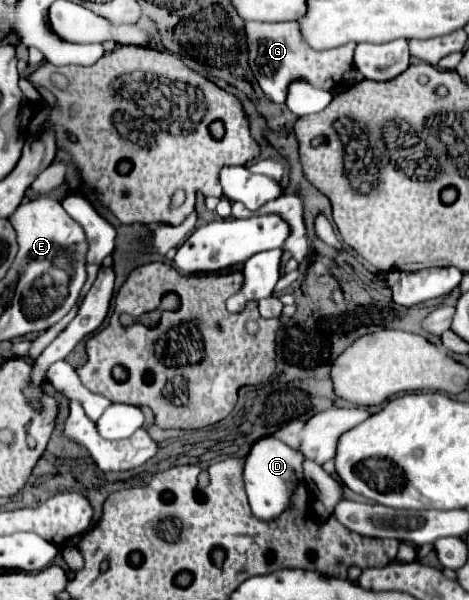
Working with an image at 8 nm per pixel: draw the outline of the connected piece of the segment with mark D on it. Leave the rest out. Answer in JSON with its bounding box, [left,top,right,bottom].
[243,438,305,522]

